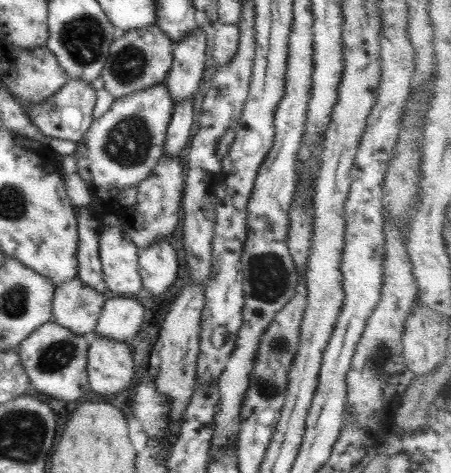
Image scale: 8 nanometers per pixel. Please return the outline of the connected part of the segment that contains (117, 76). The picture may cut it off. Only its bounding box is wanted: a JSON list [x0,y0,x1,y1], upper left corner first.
[101,24,174,98]

